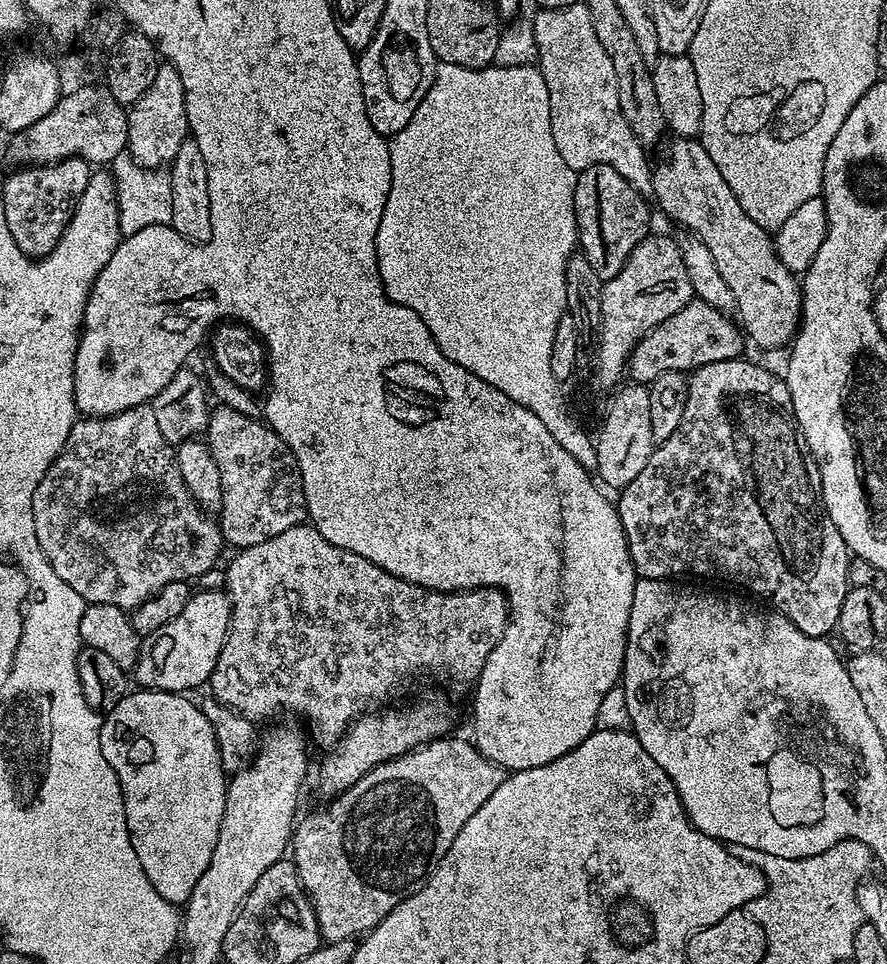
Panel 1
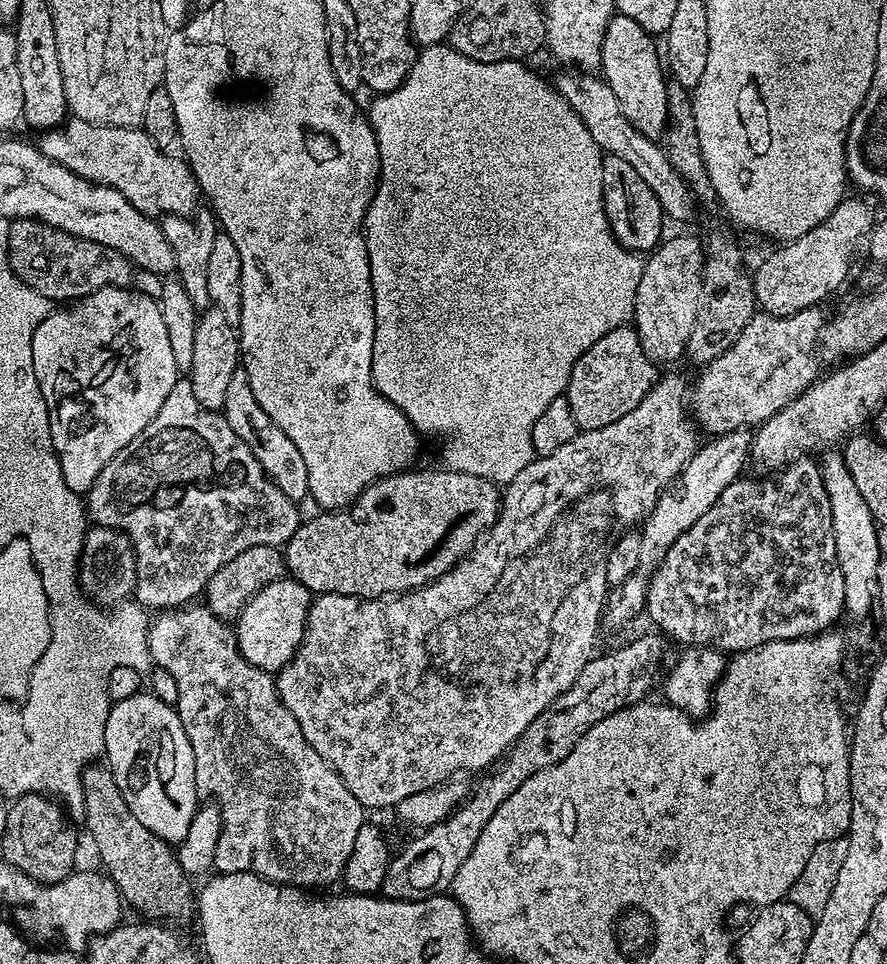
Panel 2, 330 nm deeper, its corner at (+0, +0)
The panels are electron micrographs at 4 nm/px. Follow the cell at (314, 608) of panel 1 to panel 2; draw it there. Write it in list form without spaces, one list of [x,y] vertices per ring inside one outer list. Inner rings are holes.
[[[661,375],[646,398],[642,398],[642,402],[638,402],[630,414],[618,418],[618,422],[610,422],[610,426],[602,426],[602,430],[577,431],[576,436],[570,438],[566,446],[554,450],[554,454],[536,456],[526,466],[526,470],[522,470],[522,474],[503,485],[500,513],[480,543],[434,582],[387,599],[363,600],[357,596],[326,592],[317,595],[309,603],[304,640],[292,660],[275,673],[276,693],[286,710],[294,714],[308,745],[340,775],[346,790],[358,798],[365,810],[391,809],[414,794],[430,792],[451,781],[456,771],[479,773],[491,769],[516,743],[526,726],[530,726],[538,714],[545,712],[563,692],[574,686],[574,678],[582,674],[582,666],[586,666],[597,651],[596,634],[600,630],[600,618],[602,622],[602,613],[606,608],[604,595],[610,592],[606,582],[606,558],[618,533],[629,526],[639,525],[651,514],[665,488],[683,473],[684,467],[698,450],[698,441],[692,433],[694,426],[689,415],[687,418],[684,414],[684,404],[686,408],[683,378]]]

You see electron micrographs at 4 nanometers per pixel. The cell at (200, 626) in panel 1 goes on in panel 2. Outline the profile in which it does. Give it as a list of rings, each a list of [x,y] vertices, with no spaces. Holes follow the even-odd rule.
[[[291,578],[275,580],[258,590],[234,621],[236,645],[242,658],[269,674],[275,674],[284,668],[304,640],[309,603],[308,588]]]

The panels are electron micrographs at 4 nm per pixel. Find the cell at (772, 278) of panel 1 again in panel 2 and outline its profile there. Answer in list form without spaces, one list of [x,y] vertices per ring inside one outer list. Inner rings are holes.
[[[613,15],[606,26],[606,38],[602,42],[599,71],[602,78],[614,90],[614,98],[618,98],[618,106],[622,106],[622,114],[638,130],[650,140],[659,141],[668,127],[668,89],[666,68],[662,63],[662,52],[656,49],[657,41],[634,18]]]

